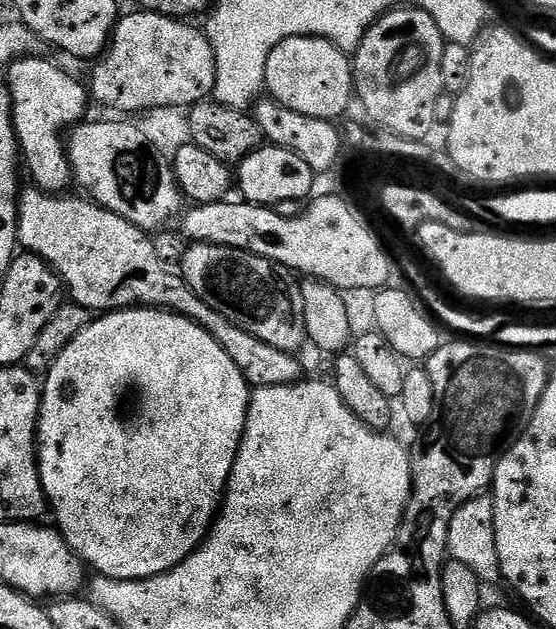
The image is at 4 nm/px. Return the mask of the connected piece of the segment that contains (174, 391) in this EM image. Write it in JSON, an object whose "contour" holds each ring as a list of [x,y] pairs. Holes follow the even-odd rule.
{"contour":[[[124,307],[122,311],[98,314],[90,321],[79,333],[79,337],[75,337],[75,341],[71,341],[71,345],[67,345],[67,349],[63,349],[63,353],[55,357],[49,370],[44,372],[41,415],[37,419],[37,464],[41,470],[41,484],[51,515],[53,511],[57,518],[56,530],[61,532],[69,548],[80,557],[81,562],[98,575],[131,581],[162,575],[191,557],[191,553],[201,546],[208,535],[225,497],[225,487],[229,483],[237,449],[247,425],[250,394],[248,381],[243,373],[239,373],[239,365],[235,365],[235,361],[227,357],[223,345],[219,345],[219,341],[215,341],[215,337],[211,337],[207,329],[203,329],[186,315],[176,315],[173,311],[163,311],[160,307]],[[129,391],[137,394],[137,404],[130,415],[125,415],[125,398]]]}

